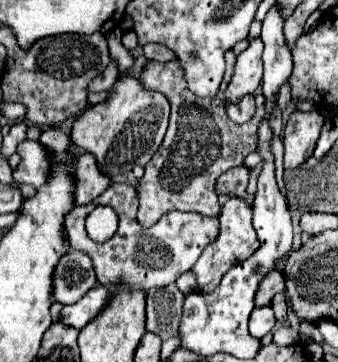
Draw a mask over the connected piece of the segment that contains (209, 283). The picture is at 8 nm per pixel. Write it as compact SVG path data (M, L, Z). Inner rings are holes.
M230 198L230 200L222 206L222 210L220 210L220 234L218 234L218 238L216 238L212 244L208 244L208 246L204 248L202 256L198 258L198 262L196 262L194 268L192 268L192 272L194 272L196 278L198 278L198 290L200 290L202 294L212 292L212 290L220 284L222 276L224 276L232 266L236 266L238 262L246 260L252 252L258 250L258 236L256 236L256 232L254 232L254 228L252 228L252 212L254 212L252 204L246 202L244 198Z

